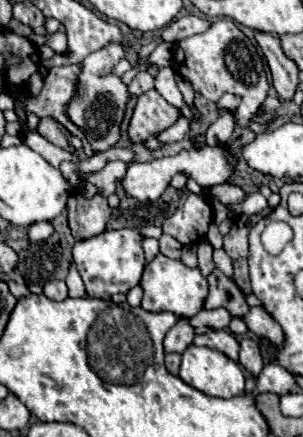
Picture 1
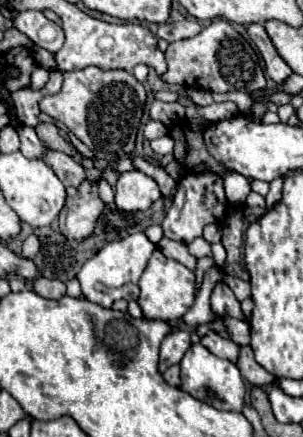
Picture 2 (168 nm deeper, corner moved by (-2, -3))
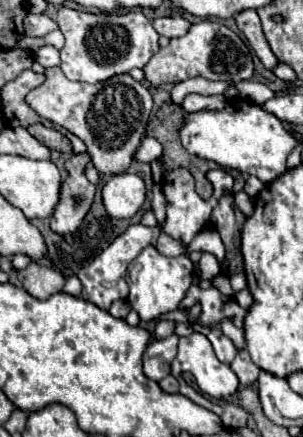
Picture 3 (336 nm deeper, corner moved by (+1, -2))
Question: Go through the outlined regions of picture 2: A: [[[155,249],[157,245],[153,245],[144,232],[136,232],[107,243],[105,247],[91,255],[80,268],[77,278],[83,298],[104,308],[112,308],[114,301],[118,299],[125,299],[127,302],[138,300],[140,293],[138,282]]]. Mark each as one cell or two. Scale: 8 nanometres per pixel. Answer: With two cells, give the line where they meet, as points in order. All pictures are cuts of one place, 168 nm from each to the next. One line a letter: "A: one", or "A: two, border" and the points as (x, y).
A: one

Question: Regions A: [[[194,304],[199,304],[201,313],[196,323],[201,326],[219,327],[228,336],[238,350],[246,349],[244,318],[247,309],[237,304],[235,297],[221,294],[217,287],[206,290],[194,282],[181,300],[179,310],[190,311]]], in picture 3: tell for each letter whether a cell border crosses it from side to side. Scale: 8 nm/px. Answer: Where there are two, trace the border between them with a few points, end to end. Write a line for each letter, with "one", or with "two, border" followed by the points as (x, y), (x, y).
A: two, border (218, 326), (222, 320), (228, 319), (243, 329)

